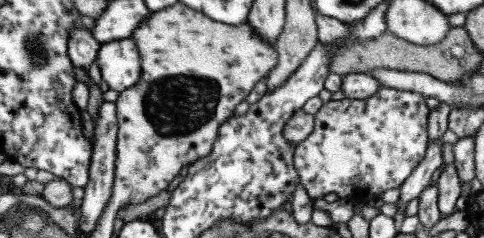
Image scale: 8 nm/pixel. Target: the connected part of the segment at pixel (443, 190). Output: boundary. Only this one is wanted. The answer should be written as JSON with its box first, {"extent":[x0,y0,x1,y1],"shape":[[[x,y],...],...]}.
{"extent":[436,143,461,218],"shape":[[[443,143],[442,166],[438,179],[436,179],[436,188],[438,188],[438,197],[436,197],[437,209],[442,218],[452,215],[455,209],[455,202],[461,196],[460,181],[455,171],[452,161],[452,143]]]}

